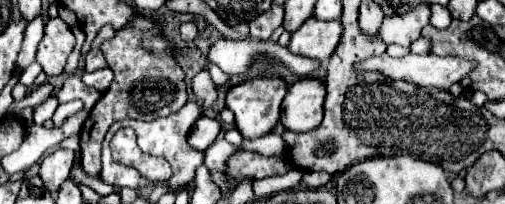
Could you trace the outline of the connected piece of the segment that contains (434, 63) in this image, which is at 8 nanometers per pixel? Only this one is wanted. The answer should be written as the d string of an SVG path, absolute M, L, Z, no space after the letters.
M388 54L380 56L380 58L368 58L360 64L356 64L358 70L378 70L388 78L394 80L404 80L404 82L412 82L416 86L430 86L430 88L440 88L440 90L448 90L452 84L460 82L462 76L470 74L470 68L474 68L474 64L470 64L470 60L462 60L460 56L434 56L434 54L406 54L404 58L390 58Z

